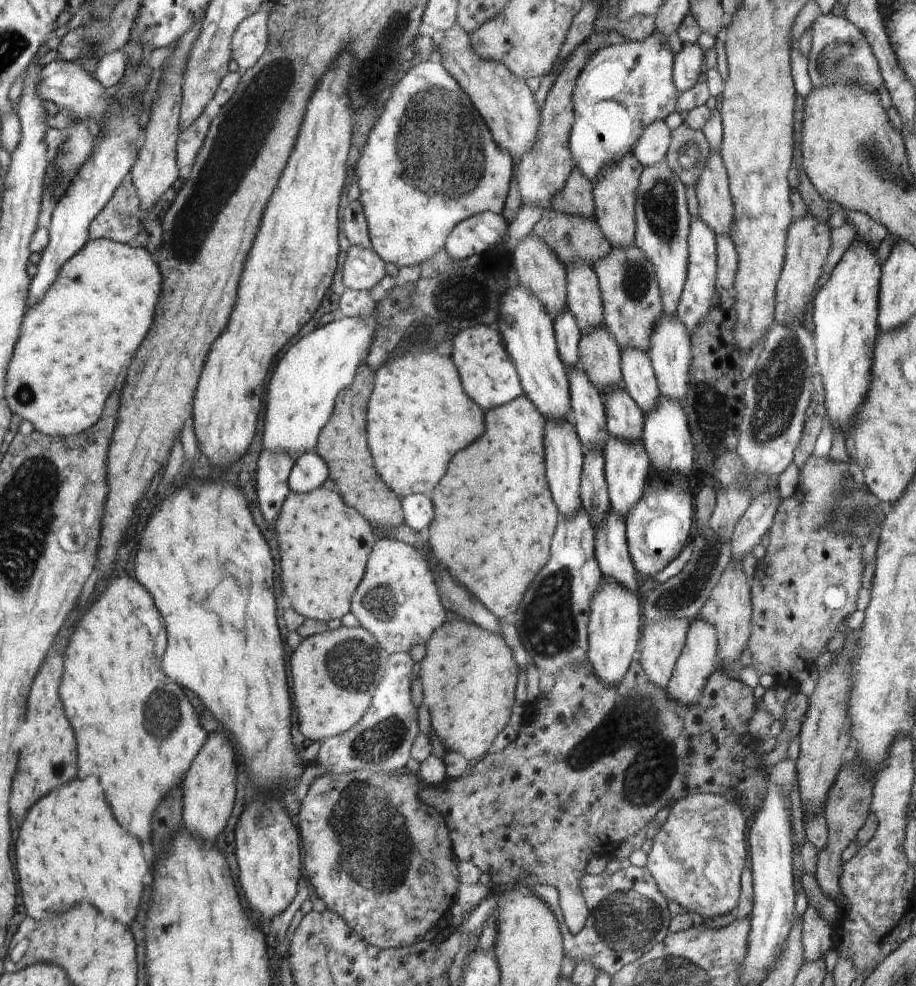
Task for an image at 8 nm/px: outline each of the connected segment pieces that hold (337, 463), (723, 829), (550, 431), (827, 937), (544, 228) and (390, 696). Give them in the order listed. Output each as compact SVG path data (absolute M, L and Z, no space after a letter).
M365 362L360 364L354 382L342 391L336 400L336 411L328 424L321 429L320 440L314 450L329 468L329 477L336 482L338 493L344 501L354 507L360 514L370 518L374 528L385 527L390 530L405 522L401 501L393 490L377 473L366 438L366 405L372 392L376 372Z
M698 793L685 795L674 803L665 824L662 824L653 838L645 867L657 879L661 893L666 898L678 902L690 912L712 918L734 912L739 899L740 872L746 866L746 858L746 820L741 808L723 795Z
M546 419L546 478L550 478L550 486L554 486L554 502L560 506L560 517L574 517L582 510L581 482L583 478L584 445L577 435L571 419L553 421Z
M810 903L803 914L801 941L806 961L821 959L828 949L834 947L831 926L821 917L815 904Z
M553 208L544 210L544 214L534 225L531 235L541 238L567 266L574 259L585 260L590 266L593 266L596 261L603 259L612 247L595 219L583 218L582 215L561 213Z
M394 653L389 655L386 664L386 682L378 687L374 695L374 706L370 714L354 725L354 730L321 740L319 754L316 756L321 773L348 774L354 771L372 771L375 773L394 772L406 766L410 760L410 748L419 735L418 712L410 702L410 676L414 662L410 653Z

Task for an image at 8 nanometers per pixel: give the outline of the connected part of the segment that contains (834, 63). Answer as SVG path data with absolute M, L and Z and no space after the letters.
M829 12L827 14L821 13L808 30L810 30L810 36L812 36L812 48L808 57L809 65L807 67L814 87L837 85L837 82L840 81L843 85L866 85L872 90L878 90L883 83L880 67L867 38L858 26L842 16L837 17Z

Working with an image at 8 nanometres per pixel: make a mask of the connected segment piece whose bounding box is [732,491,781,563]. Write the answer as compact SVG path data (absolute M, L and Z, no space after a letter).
M770 491L761 492L752 498L748 512L737 522L733 530L732 555L741 563L743 557L759 544L760 539L773 525L774 517L781 499L770 494Z

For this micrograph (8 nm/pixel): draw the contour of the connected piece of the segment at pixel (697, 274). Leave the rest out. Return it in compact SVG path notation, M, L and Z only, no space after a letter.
M700 217L692 218L687 238L689 257L686 282L676 312L690 333L700 328L700 324L704 322L709 310L712 309L712 300L717 290L717 241L715 232L707 223Z

